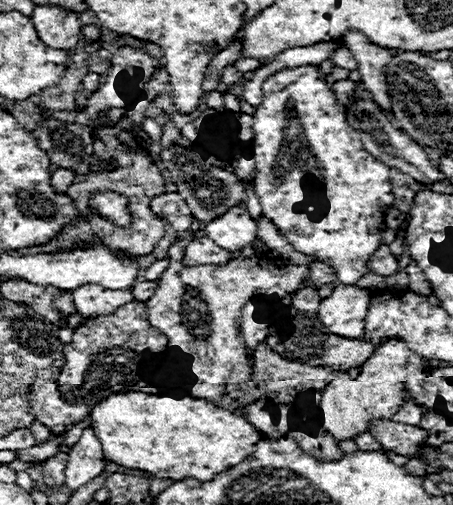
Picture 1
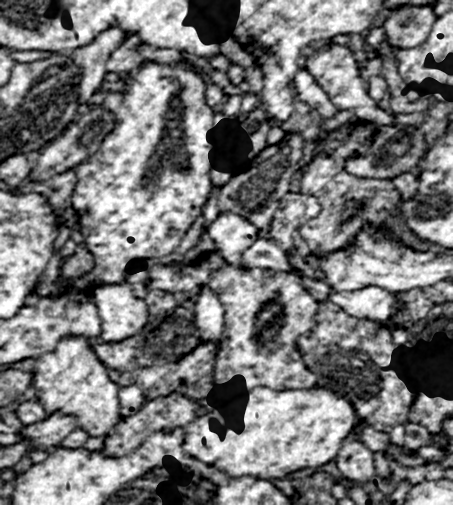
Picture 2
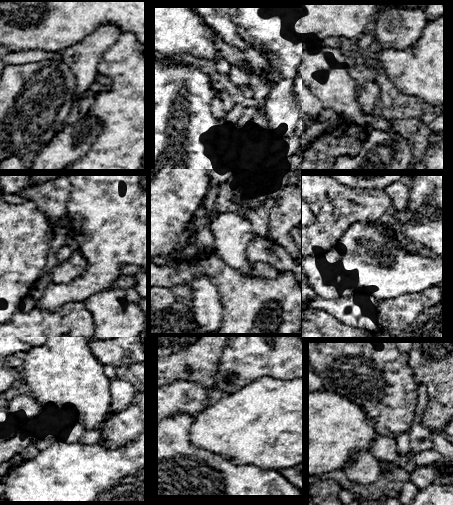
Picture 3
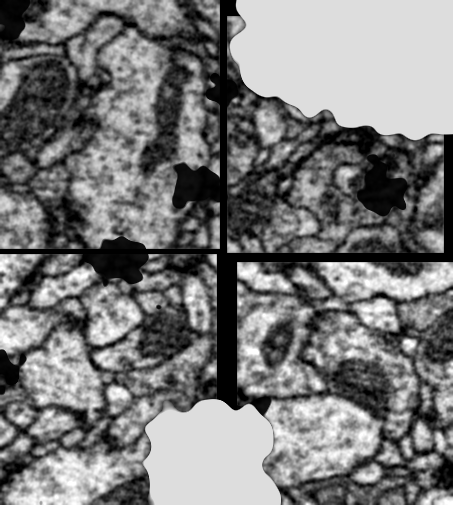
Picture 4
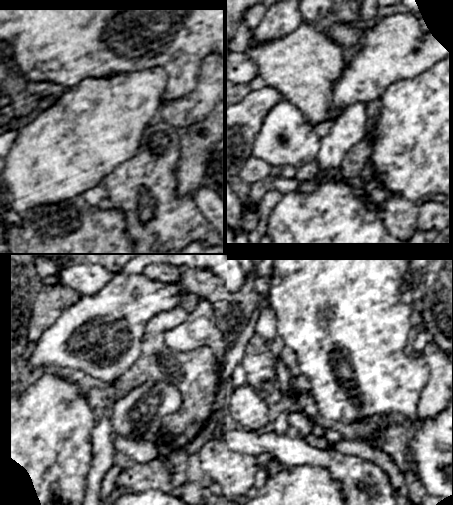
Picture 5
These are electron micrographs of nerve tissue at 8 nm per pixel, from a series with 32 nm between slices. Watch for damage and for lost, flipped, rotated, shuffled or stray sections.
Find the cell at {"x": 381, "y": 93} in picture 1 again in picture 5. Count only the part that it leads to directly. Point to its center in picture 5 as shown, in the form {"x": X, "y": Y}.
{"x": 434, "y": 396}

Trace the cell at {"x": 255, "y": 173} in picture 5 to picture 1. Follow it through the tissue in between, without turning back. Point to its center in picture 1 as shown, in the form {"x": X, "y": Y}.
{"x": 306, "y": 300}

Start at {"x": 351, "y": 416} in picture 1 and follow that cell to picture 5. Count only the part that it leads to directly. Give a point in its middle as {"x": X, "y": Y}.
{"x": 301, "y": 64}

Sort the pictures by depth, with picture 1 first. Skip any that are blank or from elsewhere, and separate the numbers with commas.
1, 2, 3, 4, 5

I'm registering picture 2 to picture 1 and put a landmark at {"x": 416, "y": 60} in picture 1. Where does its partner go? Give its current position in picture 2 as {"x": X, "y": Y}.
{"x": 49, "y": 62}

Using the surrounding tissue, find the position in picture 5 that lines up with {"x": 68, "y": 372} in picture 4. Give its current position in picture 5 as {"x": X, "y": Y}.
{"x": 293, "y": 67}

